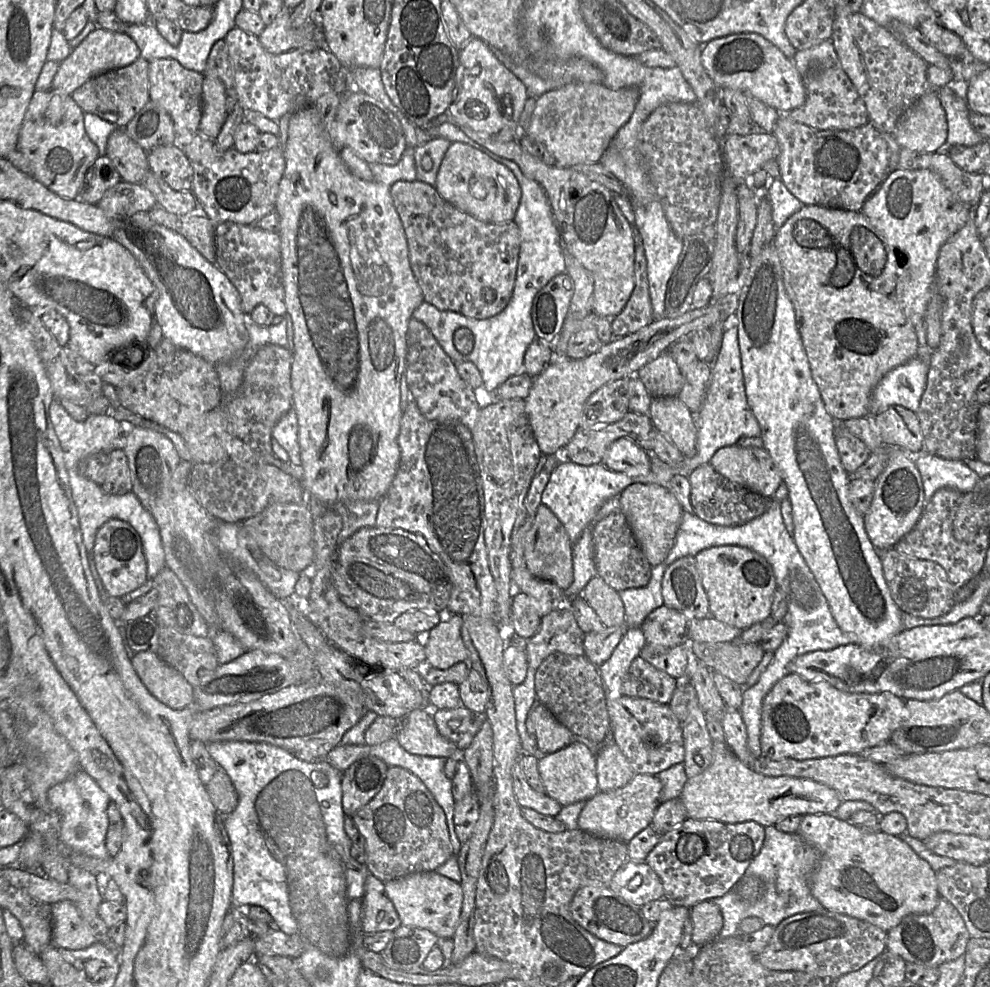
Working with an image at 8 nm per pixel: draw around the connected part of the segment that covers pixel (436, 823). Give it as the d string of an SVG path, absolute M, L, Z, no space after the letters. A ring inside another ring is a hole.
M388 767L379 792L352 820L365 838L370 874L384 883L411 873L436 871L455 854L443 809L423 782L402 767Z

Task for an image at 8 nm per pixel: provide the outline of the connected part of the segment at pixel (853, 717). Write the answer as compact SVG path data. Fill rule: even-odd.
M788 673L773 686L763 700L761 751L763 756L772 760L858 755L867 748L888 742L905 718L905 700L890 692L848 693L836 689L826 681L810 682L796 673Z

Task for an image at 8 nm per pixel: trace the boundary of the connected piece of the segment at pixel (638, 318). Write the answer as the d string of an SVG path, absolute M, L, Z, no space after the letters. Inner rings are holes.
M633 225L634 288L622 311L611 319L613 338L634 334L654 321L642 239Z

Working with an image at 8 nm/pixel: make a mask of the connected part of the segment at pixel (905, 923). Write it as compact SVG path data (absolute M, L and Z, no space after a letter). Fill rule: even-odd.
M940 897L938 905L932 912L909 914L896 927L890 929L886 950L899 955L906 962L939 968L943 963L965 955L970 939L961 914L951 902Z

